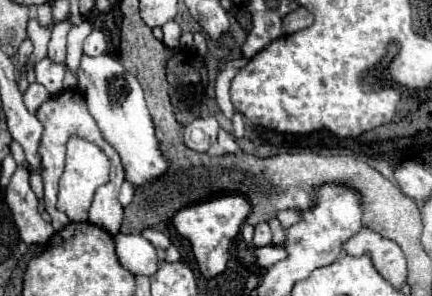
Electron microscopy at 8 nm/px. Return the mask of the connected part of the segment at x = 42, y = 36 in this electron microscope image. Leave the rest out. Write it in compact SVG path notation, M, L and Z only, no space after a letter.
M30 19L30 23L28 23L28 39L34 43L34 53L30 57L30 65L36 65L40 59L46 57L50 35L52 35L50 27L44 27L36 19Z

